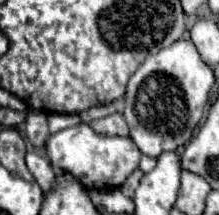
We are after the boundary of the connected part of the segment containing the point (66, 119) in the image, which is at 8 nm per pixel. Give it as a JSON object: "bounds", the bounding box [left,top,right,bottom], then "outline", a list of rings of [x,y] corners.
{"bounds":[49,114,83,132],"outline":[[[49,114],[49,130],[59,132],[73,124],[83,124],[79,114]]]}

